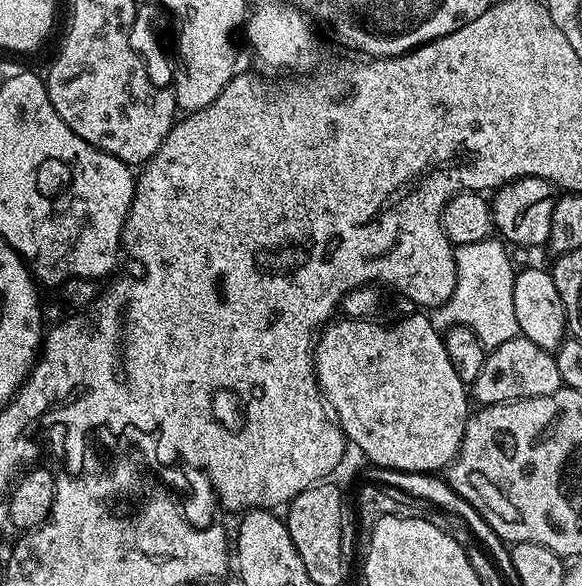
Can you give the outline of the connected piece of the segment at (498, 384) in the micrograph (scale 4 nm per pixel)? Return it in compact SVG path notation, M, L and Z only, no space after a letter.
M525 336L510 338L502 346L491 349L485 355L484 365L478 378L471 381L470 392L477 405L509 404L515 400L552 396L562 387L558 374L558 362L553 353L534 346Z

